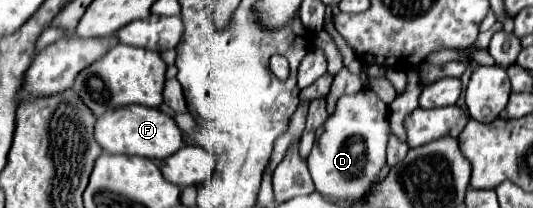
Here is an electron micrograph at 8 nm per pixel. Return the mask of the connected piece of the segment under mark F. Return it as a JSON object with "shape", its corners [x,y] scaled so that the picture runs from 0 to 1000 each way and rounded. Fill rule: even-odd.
{"shape":[[[244,500],[199,538],[180,577],[176,615],[180,683],[191,702],[195,731],[206,740],[259,740],[285,769],[308,769],[330,740],[345,702],[345,644],[330,606],[326,567],[300,538],[296,519],[274,519],[263,500]]]}

